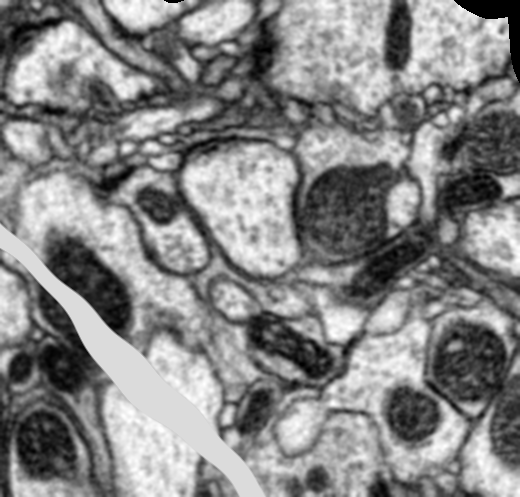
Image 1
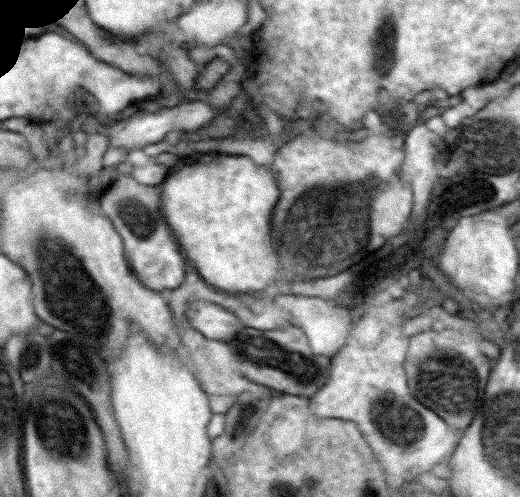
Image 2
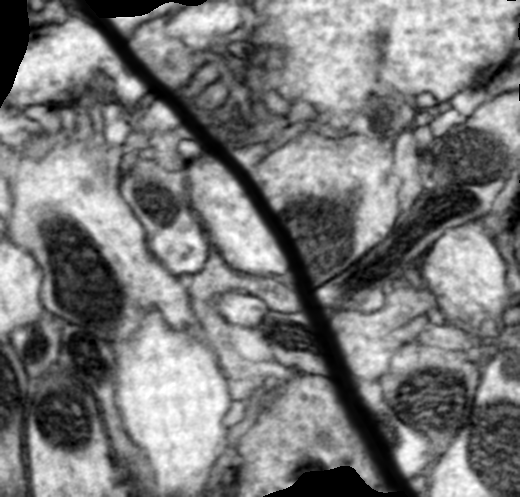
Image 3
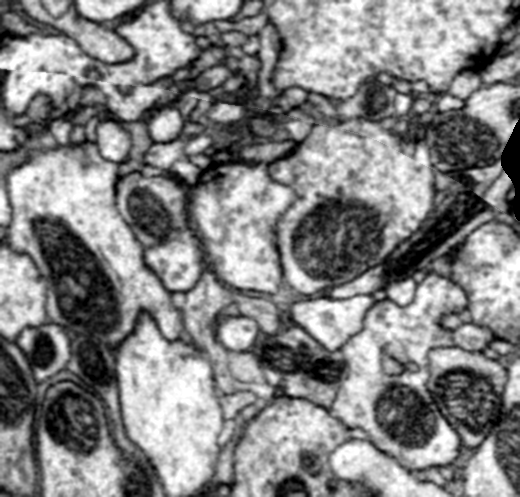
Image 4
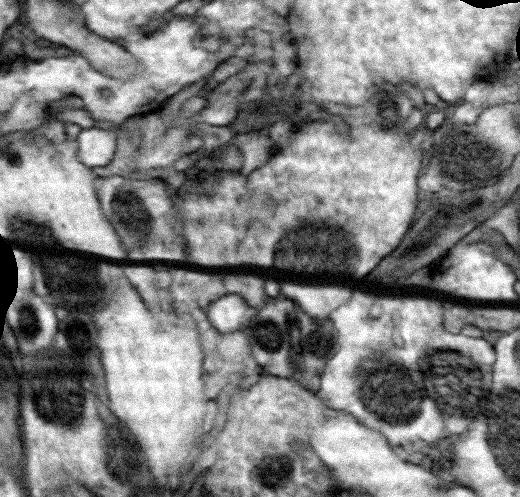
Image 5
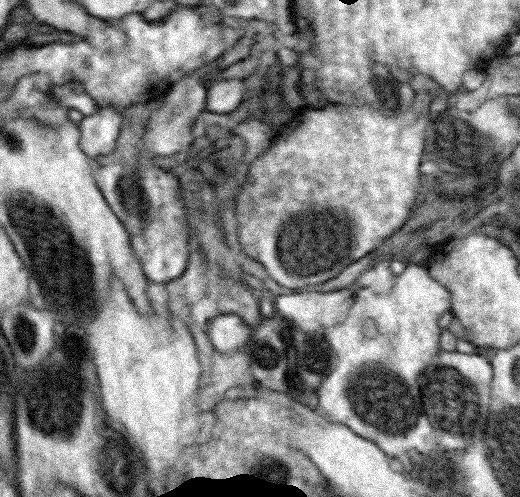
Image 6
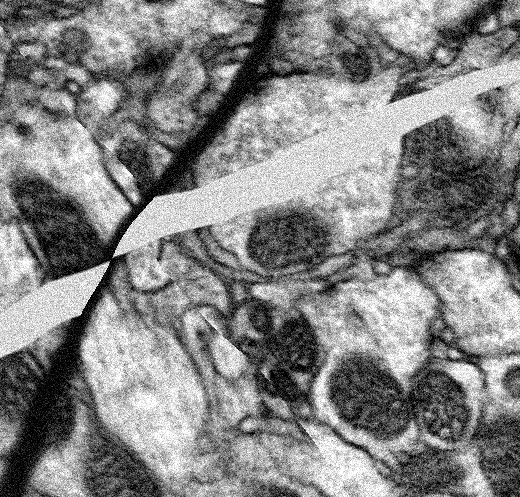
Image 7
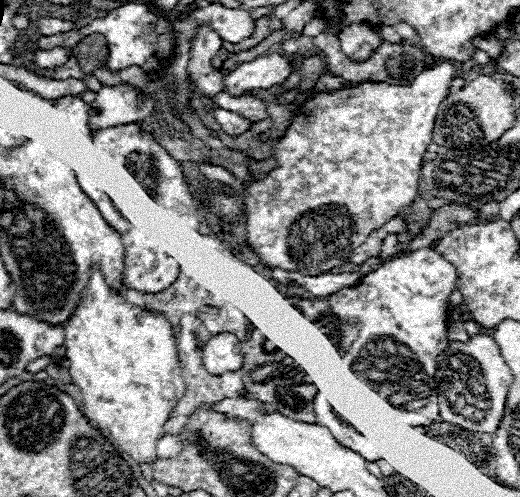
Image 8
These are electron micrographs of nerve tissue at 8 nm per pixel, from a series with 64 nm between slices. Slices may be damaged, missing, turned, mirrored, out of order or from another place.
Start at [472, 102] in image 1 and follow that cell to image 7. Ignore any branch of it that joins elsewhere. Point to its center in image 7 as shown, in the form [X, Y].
[443, 54]

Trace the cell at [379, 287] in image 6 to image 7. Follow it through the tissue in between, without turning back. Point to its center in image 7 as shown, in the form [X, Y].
[363, 271]

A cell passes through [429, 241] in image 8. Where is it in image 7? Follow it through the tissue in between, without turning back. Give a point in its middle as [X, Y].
[439, 239]

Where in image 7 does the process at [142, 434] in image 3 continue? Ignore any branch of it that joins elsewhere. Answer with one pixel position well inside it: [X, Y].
[148, 386]

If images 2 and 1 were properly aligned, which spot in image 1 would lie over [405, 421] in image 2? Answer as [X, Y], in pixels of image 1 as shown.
[417, 412]

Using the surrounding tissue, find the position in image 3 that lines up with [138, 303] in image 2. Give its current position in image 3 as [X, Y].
[157, 291]

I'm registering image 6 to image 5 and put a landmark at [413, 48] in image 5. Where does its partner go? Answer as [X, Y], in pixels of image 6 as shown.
[414, 41]

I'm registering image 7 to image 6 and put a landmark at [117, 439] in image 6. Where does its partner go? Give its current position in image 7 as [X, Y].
[122, 467]

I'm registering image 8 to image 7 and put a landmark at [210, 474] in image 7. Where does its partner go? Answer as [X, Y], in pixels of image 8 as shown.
[182, 453]

